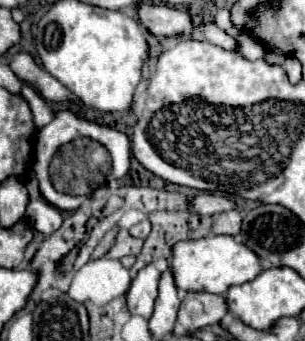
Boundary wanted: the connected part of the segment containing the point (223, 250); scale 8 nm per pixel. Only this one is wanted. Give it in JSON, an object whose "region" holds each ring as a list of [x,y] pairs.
{"region":[[[206,236],[198,240],[180,240],[170,252],[170,270],[174,274],[176,288],[180,292],[208,292],[224,294],[234,284],[244,284],[254,280],[260,272],[260,258],[250,252],[244,244],[234,242],[232,236]]]}

